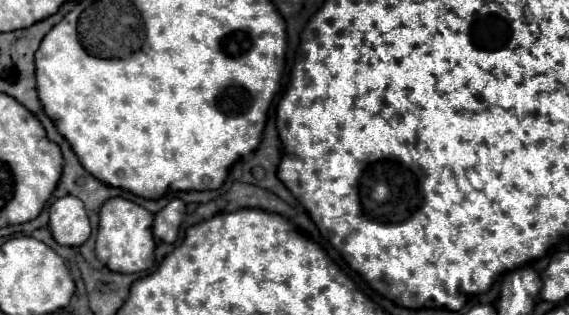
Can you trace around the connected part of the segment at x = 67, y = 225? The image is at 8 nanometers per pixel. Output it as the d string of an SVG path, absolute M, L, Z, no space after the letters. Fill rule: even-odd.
M65 195L53 201L49 207L49 229L55 241L61 245L83 245L91 235L91 225L83 201L73 195Z

